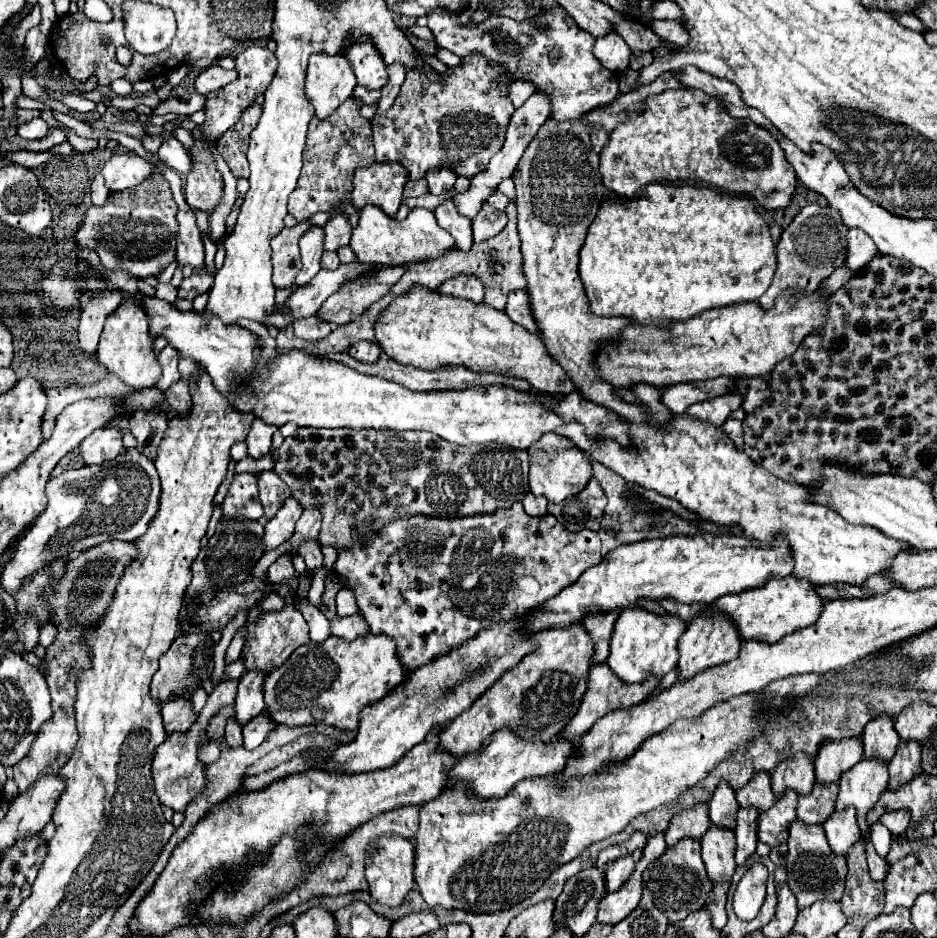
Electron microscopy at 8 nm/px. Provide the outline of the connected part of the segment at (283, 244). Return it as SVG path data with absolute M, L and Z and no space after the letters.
M306 222L296 224L294 228L284 228L272 240L272 254L274 254L274 286L276 288L292 288L294 278L300 272L300 250L298 238L306 230Z

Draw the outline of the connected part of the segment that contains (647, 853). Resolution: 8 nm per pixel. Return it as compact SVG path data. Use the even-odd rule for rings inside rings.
M650 836L648 844L644 846L644 856L642 856L642 860L638 864L650 864L650 862L658 860L666 848L668 846L664 842L664 836Z

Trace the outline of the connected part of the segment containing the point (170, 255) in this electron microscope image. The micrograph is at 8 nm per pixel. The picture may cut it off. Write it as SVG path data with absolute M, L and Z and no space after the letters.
M152 172L142 184L112 192L102 206L90 204L76 228L74 240L80 246L98 252L100 262L108 270L126 270L136 278L162 274L174 262L178 206L174 202L168 180L160 172Z

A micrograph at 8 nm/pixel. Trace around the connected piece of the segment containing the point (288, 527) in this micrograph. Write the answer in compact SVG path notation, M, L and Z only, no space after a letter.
M288 498L286 504L282 504L282 508L276 512L276 516L264 526L264 550L274 550L282 542L286 542L290 538L290 532L294 532L294 524L300 514L302 506L294 498Z

